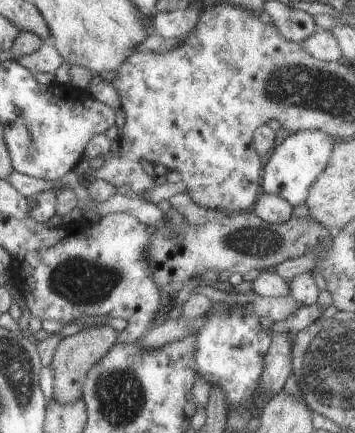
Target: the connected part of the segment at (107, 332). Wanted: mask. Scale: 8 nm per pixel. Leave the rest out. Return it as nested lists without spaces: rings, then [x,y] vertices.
[[[109,325],[91,326],[83,328],[73,335],[63,337],[63,340],[59,341],[53,352],[53,358],[47,366],[48,373],[50,373],[51,398],[57,404],[67,404],[67,402],[81,398],[82,384],[89,368],[109,350],[118,335],[119,332]]]

